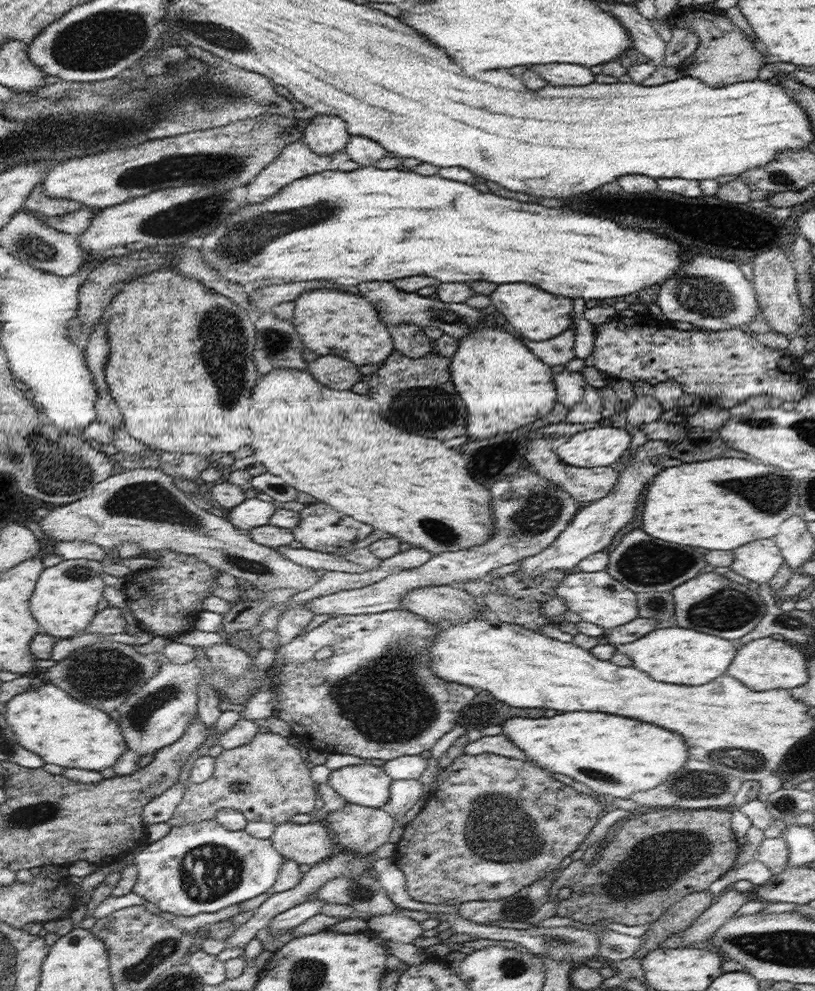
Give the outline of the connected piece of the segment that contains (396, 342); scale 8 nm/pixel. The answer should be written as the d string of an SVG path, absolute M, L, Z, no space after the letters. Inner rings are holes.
M417 324L392 326L390 334L394 348L408 358L422 358L433 351L433 343L425 335L423 327Z

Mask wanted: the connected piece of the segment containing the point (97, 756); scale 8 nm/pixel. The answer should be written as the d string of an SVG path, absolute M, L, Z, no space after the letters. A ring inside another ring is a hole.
M44 683L36 687L30 686L26 692L16 694L6 703L6 722L10 725L11 731L20 746L24 746L37 754L50 764L57 764L62 768L83 768L86 770L101 771L104 768L113 768L113 764L120 758L120 755L126 750L127 742L123 737L119 724L112 720L106 712L98 708L90 708L74 698L70 698L64 690L52 683Z

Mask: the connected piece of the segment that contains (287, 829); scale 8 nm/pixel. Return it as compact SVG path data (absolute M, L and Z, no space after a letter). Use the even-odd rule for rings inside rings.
M286 821L275 825L270 839L282 856L295 860L298 865L314 865L339 849L326 823L321 821L308 824Z

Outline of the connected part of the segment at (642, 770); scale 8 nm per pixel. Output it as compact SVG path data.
M566 712L552 718L510 718L502 724L502 732L534 762L544 770L566 774L578 782L584 782L599 797L610 795L629 798L630 794L650 790L680 770L689 757L688 745L682 736L670 730L658 728L651 722L640 722L635 718L622 718L616 714L600 712Z

